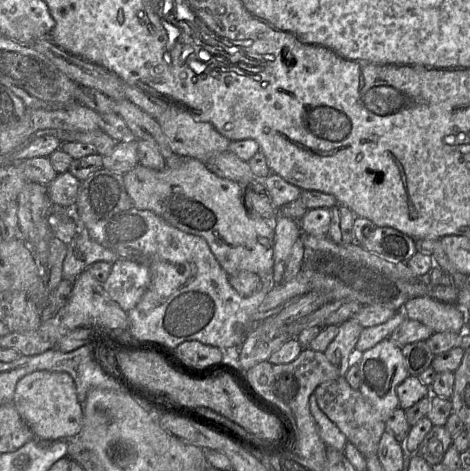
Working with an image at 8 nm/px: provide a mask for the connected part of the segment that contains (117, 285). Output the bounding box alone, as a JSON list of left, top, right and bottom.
[102,258,150,312]

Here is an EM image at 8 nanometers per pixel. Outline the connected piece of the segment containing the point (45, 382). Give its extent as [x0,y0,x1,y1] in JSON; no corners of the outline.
[11,370,82,440]

